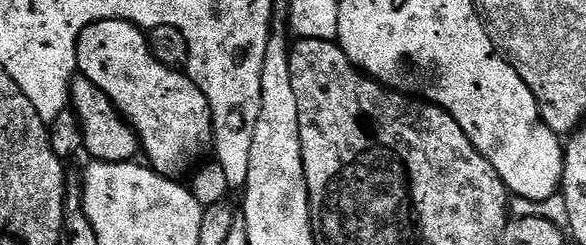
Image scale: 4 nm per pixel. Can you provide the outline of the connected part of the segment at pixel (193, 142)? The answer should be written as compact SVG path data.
M115 18L95 22L84 29L76 45L76 69L83 77L94 80L94 84L98 84L98 88L110 96L125 122L139 134L143 157L149 158L147 161L151 169L163 178L183 179L183 174L187 175L213 145L212 113L206 96L202 96L198 84L194 84L187 73L157 60L148 47L147 33L132 22Z

